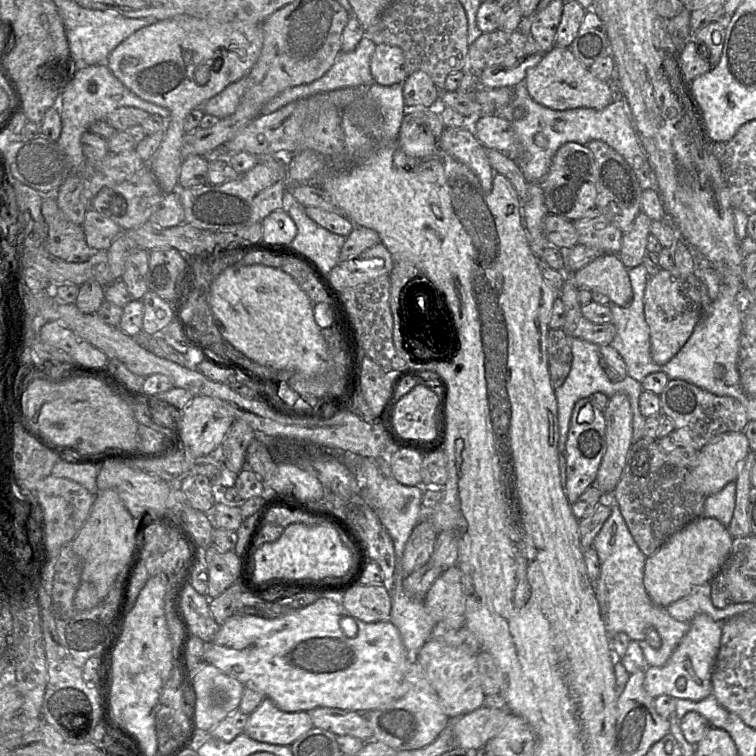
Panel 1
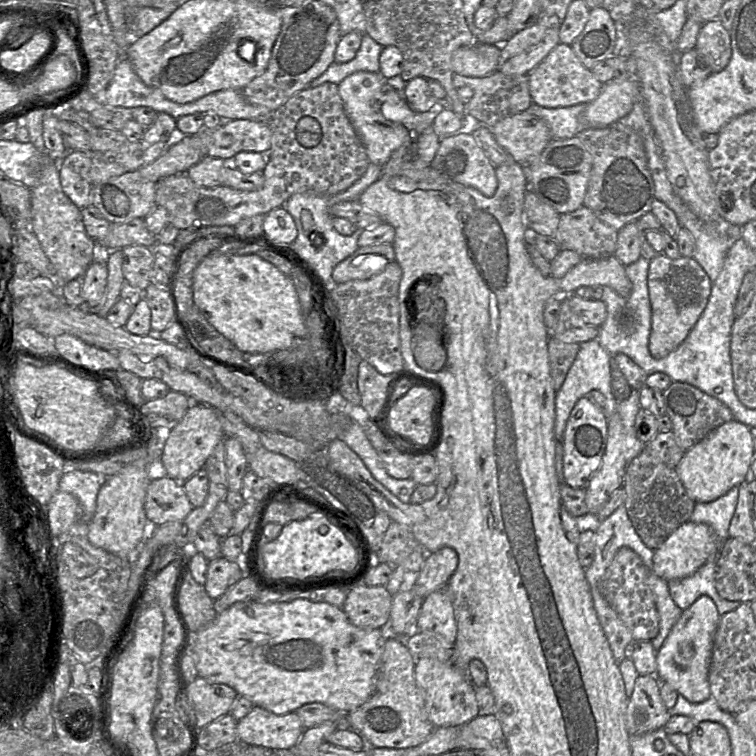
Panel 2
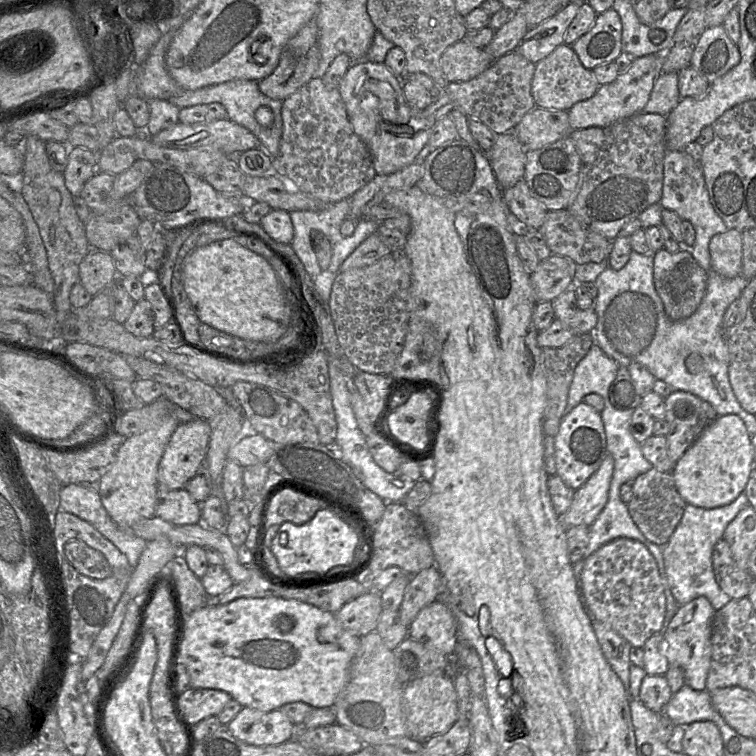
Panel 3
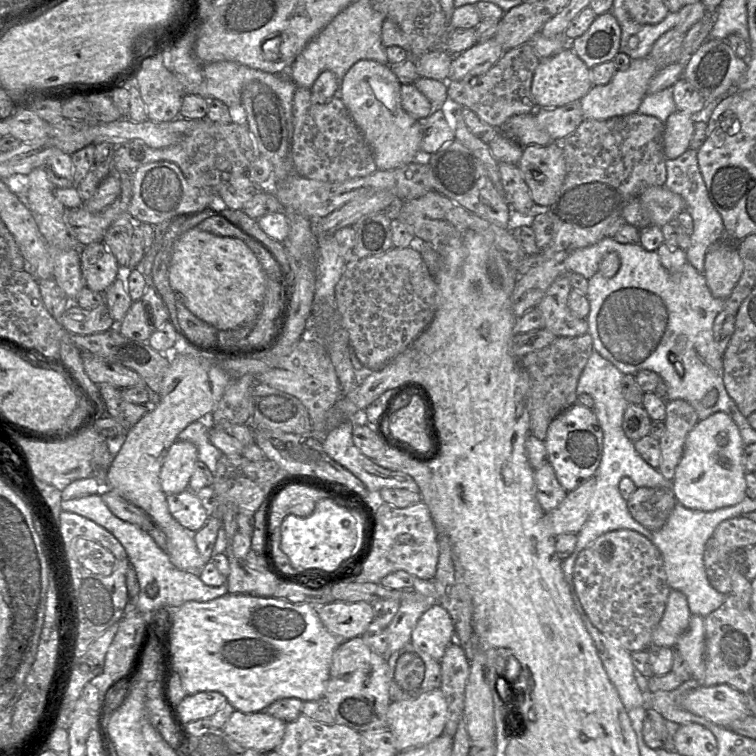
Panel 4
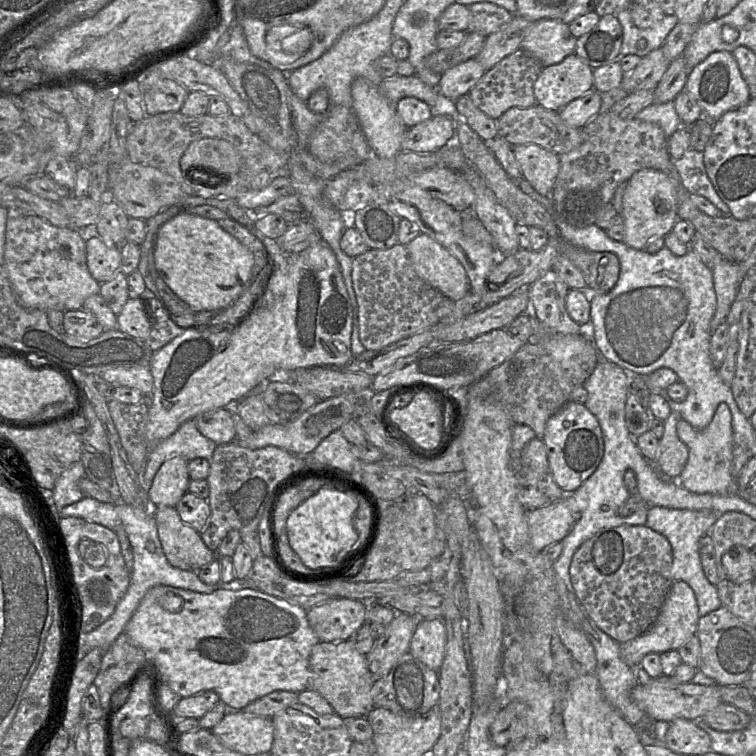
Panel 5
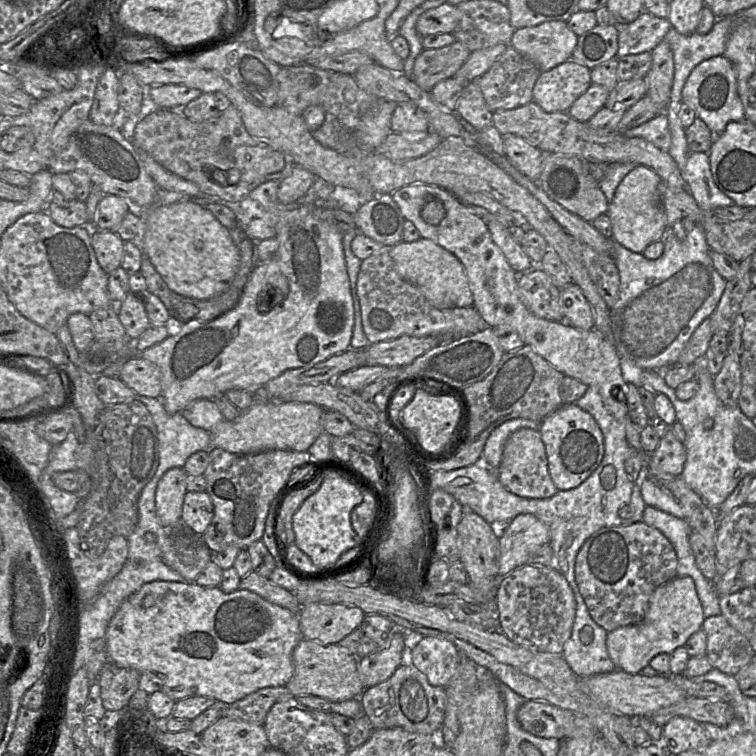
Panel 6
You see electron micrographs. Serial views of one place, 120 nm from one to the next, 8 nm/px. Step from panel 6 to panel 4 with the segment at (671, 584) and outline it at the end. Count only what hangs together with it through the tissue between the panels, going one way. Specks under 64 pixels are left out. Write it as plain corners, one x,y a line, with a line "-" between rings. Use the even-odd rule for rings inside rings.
670,590
662,618
652,633
651,644
675,648
691,616
686,596
680,591

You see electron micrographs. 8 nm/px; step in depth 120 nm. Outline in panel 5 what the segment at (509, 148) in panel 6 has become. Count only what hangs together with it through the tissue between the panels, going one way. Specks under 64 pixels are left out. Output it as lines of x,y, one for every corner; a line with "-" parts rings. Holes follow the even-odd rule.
536,144
513,147
523,178
541,195
550,196
560,171
560,156

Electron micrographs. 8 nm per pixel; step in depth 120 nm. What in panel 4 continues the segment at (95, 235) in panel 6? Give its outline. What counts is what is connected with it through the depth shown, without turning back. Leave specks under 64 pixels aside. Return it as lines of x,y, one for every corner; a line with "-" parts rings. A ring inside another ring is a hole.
103,241
93,242
80,248
81,273
85,286
104,293
124,270

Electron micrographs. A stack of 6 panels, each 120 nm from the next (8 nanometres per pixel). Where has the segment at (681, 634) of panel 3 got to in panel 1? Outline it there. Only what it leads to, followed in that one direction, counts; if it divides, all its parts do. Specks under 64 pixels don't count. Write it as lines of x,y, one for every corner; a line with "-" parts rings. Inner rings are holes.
698,614
689,623
689,629
670,658
662,666
647,666
643,687
652,697
668,695
674,699
700,701
712,693
711,676
720,648
722,623
707,614

